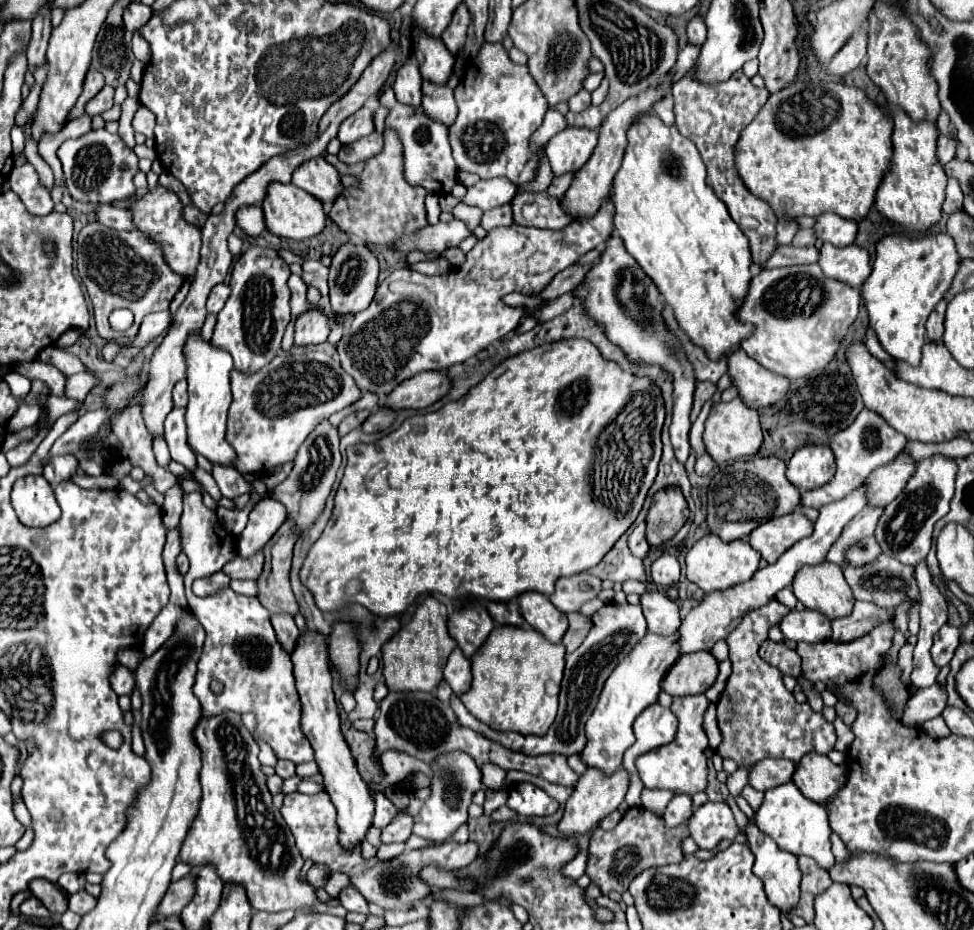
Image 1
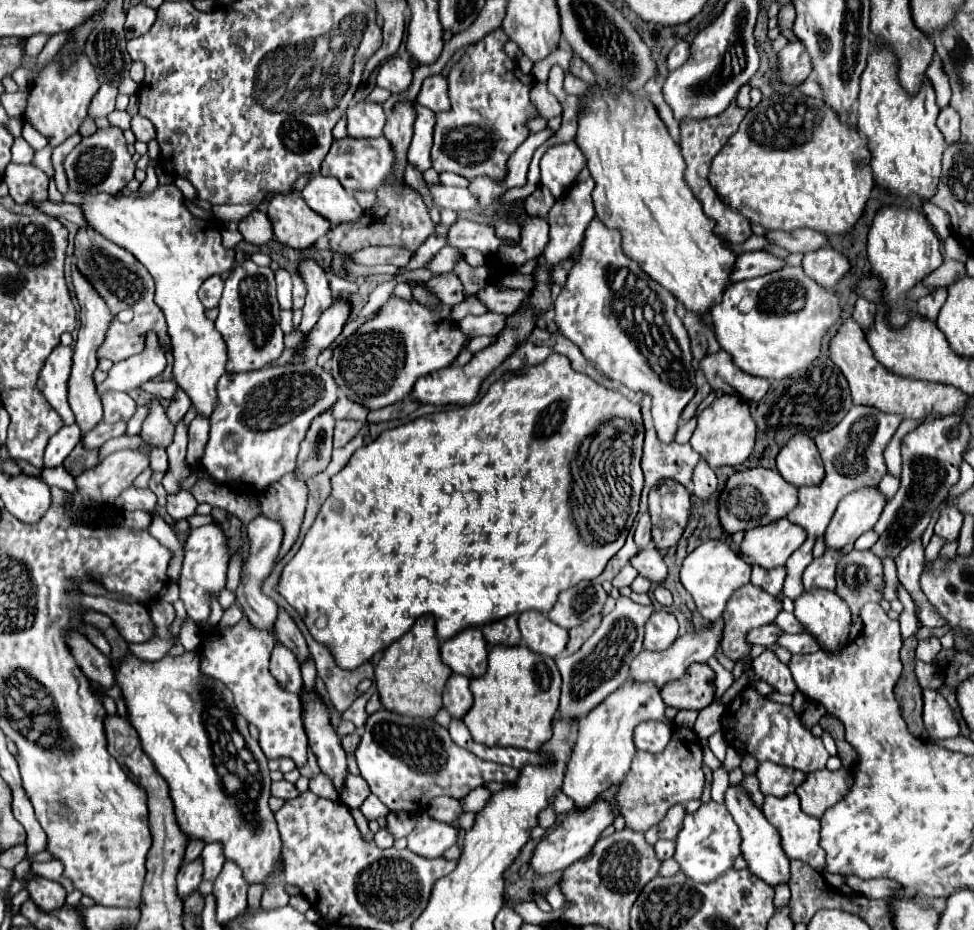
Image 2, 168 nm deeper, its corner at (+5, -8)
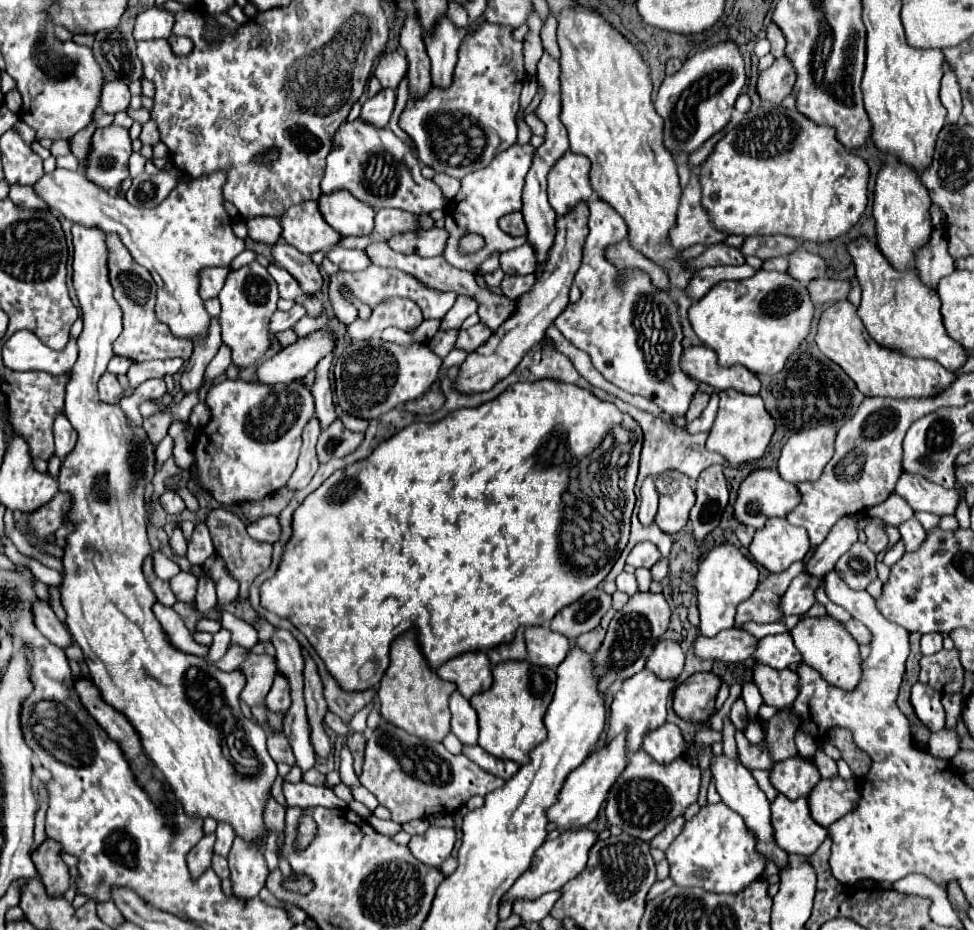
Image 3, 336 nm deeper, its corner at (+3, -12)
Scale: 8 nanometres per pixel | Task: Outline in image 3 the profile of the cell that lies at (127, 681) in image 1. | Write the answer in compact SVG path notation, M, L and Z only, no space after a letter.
M36 599L32 603L32 615L34 615L34 625L38 627L38 631L48 637L54 645L66 649L72 645L72 637L66 631L64 623L58 621L58 617L54 615L54 611L50 609L50 605L42 599Z

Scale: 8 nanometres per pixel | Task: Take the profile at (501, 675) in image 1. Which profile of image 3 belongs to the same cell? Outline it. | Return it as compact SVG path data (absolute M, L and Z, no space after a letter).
M504 661L492 669L492 675L492 687L470 699L480 721L478 745L498 759L510 759L518 765L526 765L530 763L528 753L546 739L542 719L554 695L556 673L550 667L534 667L528 661Z

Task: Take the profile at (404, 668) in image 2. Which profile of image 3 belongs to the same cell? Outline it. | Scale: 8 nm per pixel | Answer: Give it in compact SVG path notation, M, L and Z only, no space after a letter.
M406 633L390 645L390 667L386 669L378 689L378 697L382 701L380 715L384 721L420 739L440 743L450 731L448 699L454 691L454 683L438 681L434 669L430 669L428 663L422 659L414 635Z

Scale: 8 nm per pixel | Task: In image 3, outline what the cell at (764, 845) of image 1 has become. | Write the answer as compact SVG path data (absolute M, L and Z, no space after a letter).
M724 753L712 755L710 771L712 771L712 779L714 779L714 783L716 783L716 791L720 793L722 801L724 801L732 811L736 811L738 815L742 815L744 823L756 833L756 837L758 837L758 849L764 853L764 857L766 857L766 859L774 859L780 869L786 867L788 853L782 851L782 849L774 843L774 835L772 835L772 825L770 825L770 801L766 799L766 795L762 795L758 783L754 783L754 777L750 775L750 771L748 771L740 761L734 761L734 759L726 757Z

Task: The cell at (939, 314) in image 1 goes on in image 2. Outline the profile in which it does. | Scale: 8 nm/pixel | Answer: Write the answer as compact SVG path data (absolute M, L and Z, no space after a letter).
M936 291L936 295L928 295L928 297L922 297L918 299L918 307L916 307L916 313L928 321L936 321L942 305L946 301L946 291Z

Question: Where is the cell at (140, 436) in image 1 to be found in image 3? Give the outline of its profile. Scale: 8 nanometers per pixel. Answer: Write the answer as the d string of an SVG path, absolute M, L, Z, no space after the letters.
M106 371L100 381L98 381L98 393L100 393L100 399L104 403L118 403L118 397L122 393L122 385L118 383L118 377L110 371Z

